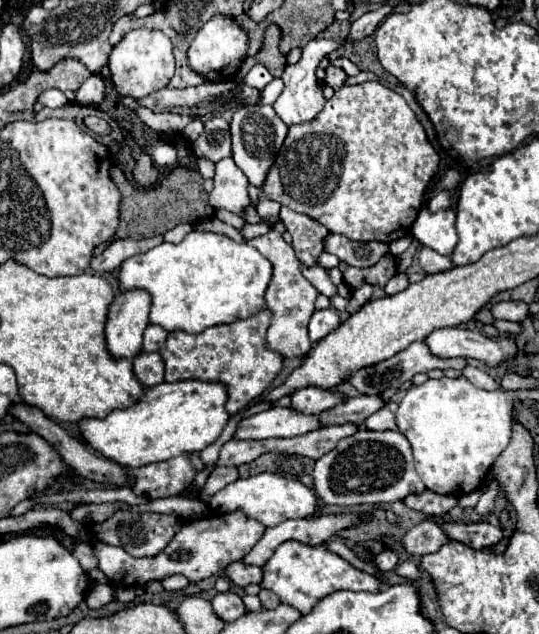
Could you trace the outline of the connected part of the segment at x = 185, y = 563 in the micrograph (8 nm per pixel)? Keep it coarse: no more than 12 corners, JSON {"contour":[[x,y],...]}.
{"contour":[[242,511],[184,523],[156,557],[94,541],[116,587],[222,573],[264,535]]}

